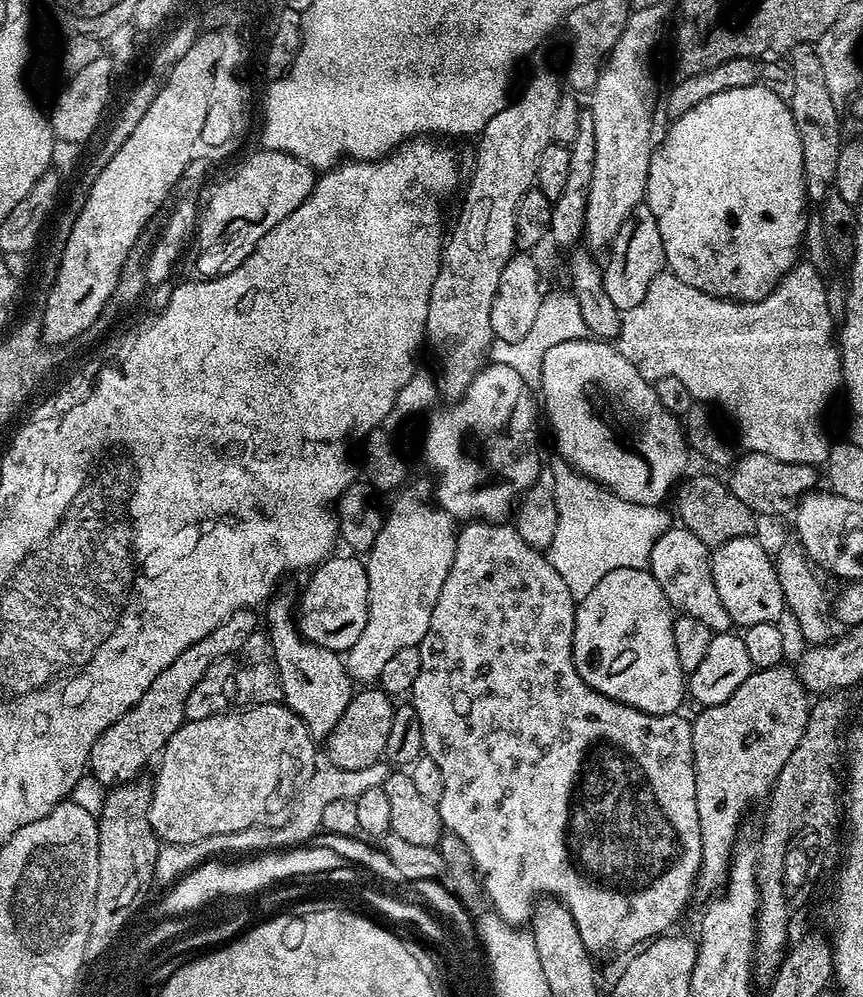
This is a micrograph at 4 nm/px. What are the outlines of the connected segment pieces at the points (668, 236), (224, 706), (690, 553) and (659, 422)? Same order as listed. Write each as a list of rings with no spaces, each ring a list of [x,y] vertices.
[[[763,83],[754,86],[742,86],[738,90],[722,90],[722,94],[713,94],[706,102],[698,102],[694,110],[686,110],[686,114],[675,117],[671,121],[664,141],[650,158],[648,171],[648,190],[646,203],[658,222],[658,234],[662,234],[664,262],[667,271],[672,272],[686,286],[694,286],[711,296],[721,296],[724,300],[759,300],[767,296],[779,284],[782,277],[793,268],[801,255],[804,243],[804,231],[810,215],[808,191],[804,185],[804,167],[802,166],[802,142],[798,138],[798,126],[792,117],[789,101],[778,98],[771,88]]]
[[[257,630],[250,638],[246,638],[246,642],[242,642],[242,646],[238,646],[238,650],[234,650],[229,656],[223,656],[221,660],[215,660],[210,670],[202,674],[198,686],[194,686],[194,690],[190,690],[190,696],[186,698],[184,718],[185,721],[210,718],[219,712],[239,710],[253,704],[275,704],[280,699],[280,679],[276,673],[276,659],[272,653],[272,643],[268,641],[263,631]]]
[[[683,526],[666,529],[654,542],[648,568],[677,613],[706,622],[713,634],[729,631],[733,627],[730,614],[726,614],[726,606],[722,606],[722,598],[718,598],[718,589],[714,587],[710,550],[698,534]]]
[[[585,338],[552,347],[546,358],[542,358],[538,392],[542,397],[543,411],[544,408],[548,411],[548,424],[552,427],[552,436],[560,451],[557,452],[559,459],[565,460],[583,476],[597,480],[626,502],[663,505],[667,496],[669,499],[670,493],[685,475],[684,467],[690,457],[689,441],[686,436],[684,440],[678,417],[658,402],[655,387],[641,378],[634,365],[626,362],[615,343],[600,338]]]

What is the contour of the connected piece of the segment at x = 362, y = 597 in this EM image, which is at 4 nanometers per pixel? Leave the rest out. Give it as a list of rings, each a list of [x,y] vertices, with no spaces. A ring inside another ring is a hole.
[[[333,554],[323,564],[311,569],[308,585],[298,596],[300,633],[331,652],[347,654],[366,630],[368,617],[368,569],[363,559],[352,554]]]

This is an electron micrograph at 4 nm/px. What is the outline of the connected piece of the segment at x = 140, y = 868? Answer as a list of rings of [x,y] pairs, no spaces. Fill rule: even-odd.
[[[144,778],[129,780],[126,784],[117,784],[104,800],[100,812],[98,808],[98,894],[94,898],[94,914],[90,922],[88,939],[88,956],[100,956],[116,939],[125,935],[128,923],[136,916],[136,911],[144,904],[148,891],[154,887],[155,859],[158,858],[161,841],[156,831],[150,826],[150,802],[152,801],[152,784]]]

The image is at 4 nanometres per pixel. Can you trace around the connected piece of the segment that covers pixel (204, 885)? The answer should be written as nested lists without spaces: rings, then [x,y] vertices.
[[[294,846],[275,852],[264,852],[243,860],[219,860],[212,858],[199,864],[178,880],[167,887],[162,898],[151,909],[151,918],[158,918],[172,912],[182,912],[194,908],[216,894],[229,894],[233,900],[239,896],[251,896],[261,893],[266,888],[266,882],[280,879],[282,882],[290,881],[296,876],[319,876],[323,872],[334,871],[347,867],[347,861],[329,848],[316,846]]]

